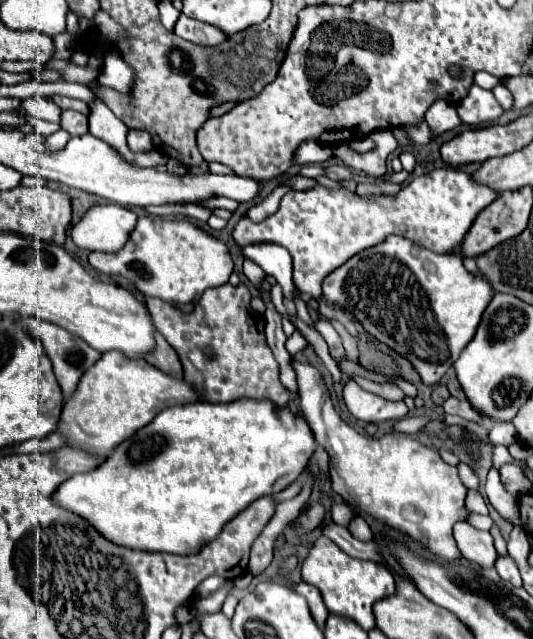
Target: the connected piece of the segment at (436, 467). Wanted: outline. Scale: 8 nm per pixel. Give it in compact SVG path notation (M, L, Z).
M294 359L292 367L296 371L298 391L302 391L300 409L310 421L316 441L330 455L330 479L334 491L352 507L370 513L374 519L382 519L386 525L406 531L406 535L424 543L432 553L448 561L460 559L462 555L452 537L452 527L456 521L468 517L464 507L468 489L460 481L458 469L444 463L434 447L426 447L404 433L386 433L378 439L360 435L336 413L322 373L312 365Z

